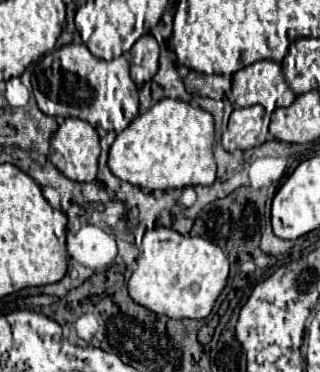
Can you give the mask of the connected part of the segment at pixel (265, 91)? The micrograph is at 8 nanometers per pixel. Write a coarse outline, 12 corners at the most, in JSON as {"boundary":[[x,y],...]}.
{"boundary":[[260,60],[232,76],[236,106],[260,104],[270,114],[290,106],[288,88],[274,60]]}

